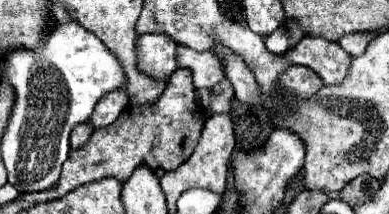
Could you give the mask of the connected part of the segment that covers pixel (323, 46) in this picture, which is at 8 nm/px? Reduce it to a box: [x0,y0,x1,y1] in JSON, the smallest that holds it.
[285,36,349,84]

